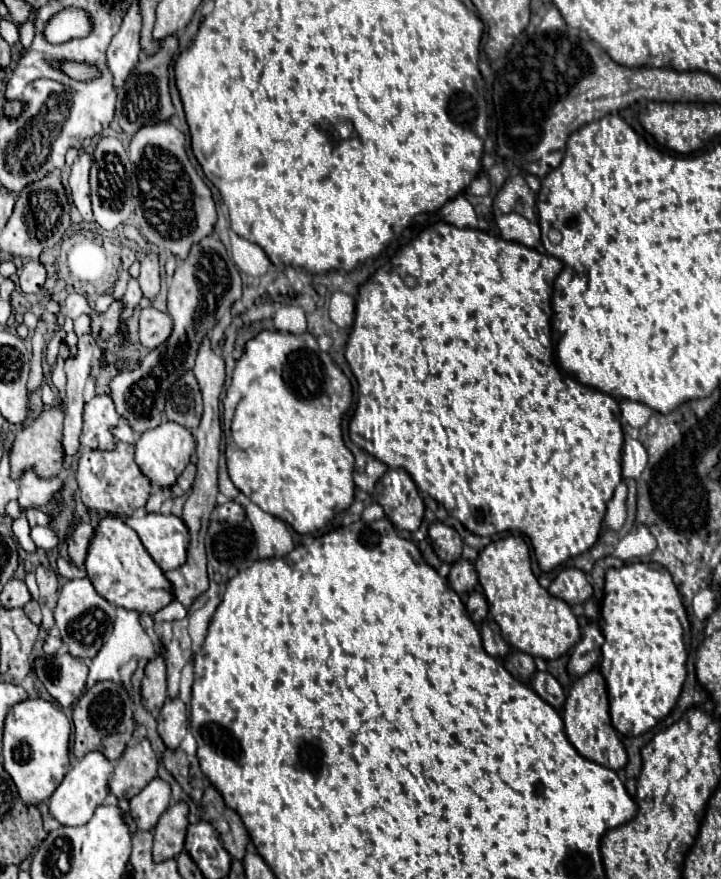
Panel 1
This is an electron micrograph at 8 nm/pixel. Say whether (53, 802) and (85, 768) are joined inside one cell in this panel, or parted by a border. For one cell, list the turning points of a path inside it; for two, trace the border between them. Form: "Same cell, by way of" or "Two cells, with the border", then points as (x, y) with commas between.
Same cell, by way of (74, 786)

